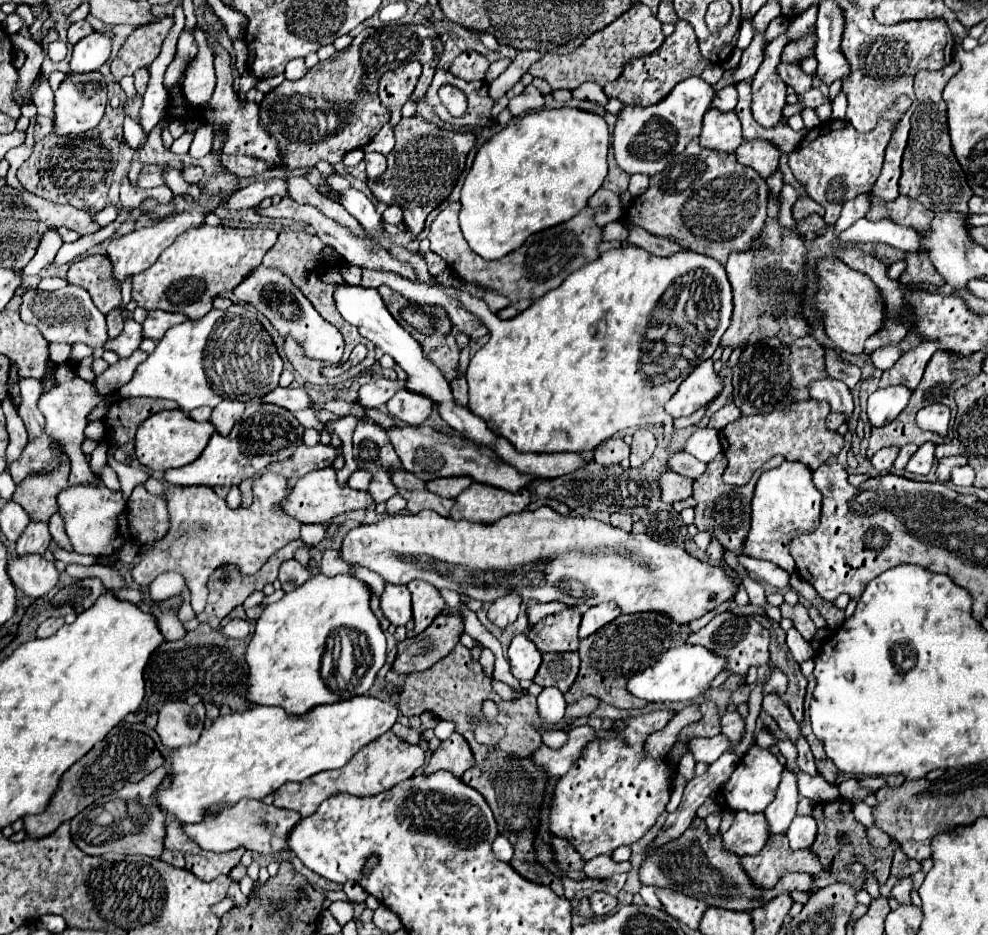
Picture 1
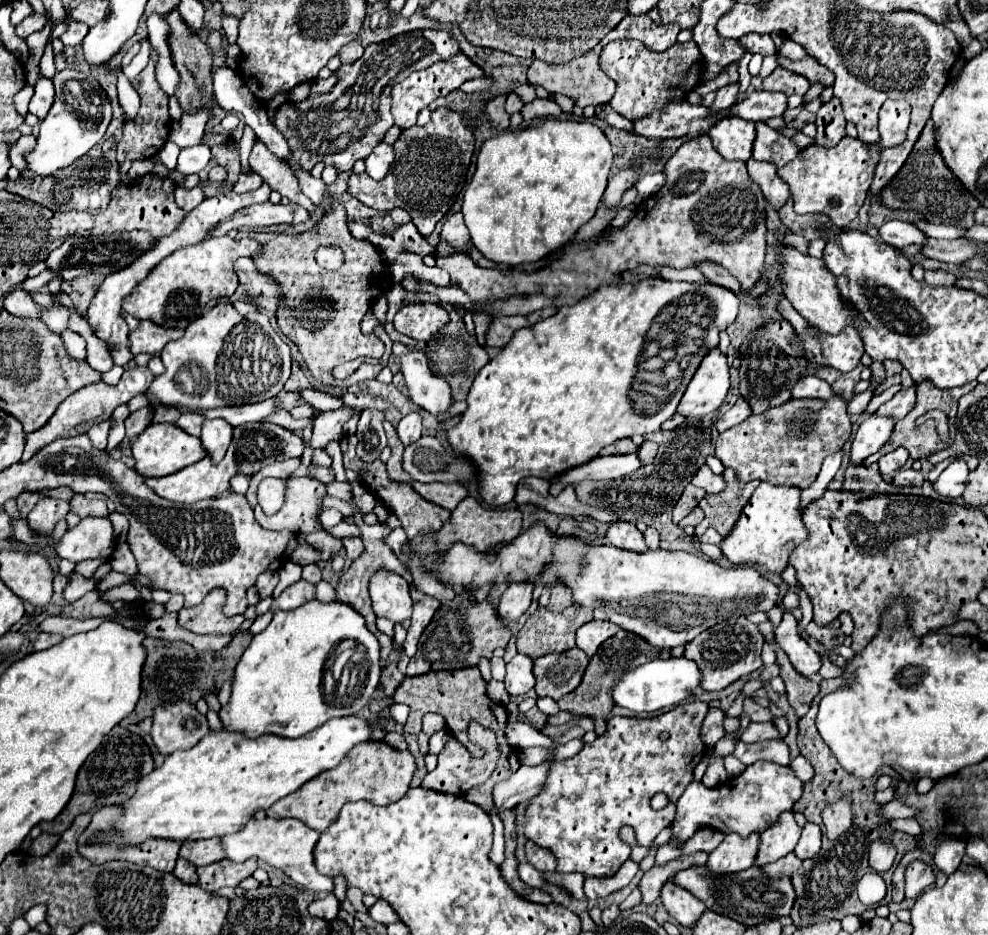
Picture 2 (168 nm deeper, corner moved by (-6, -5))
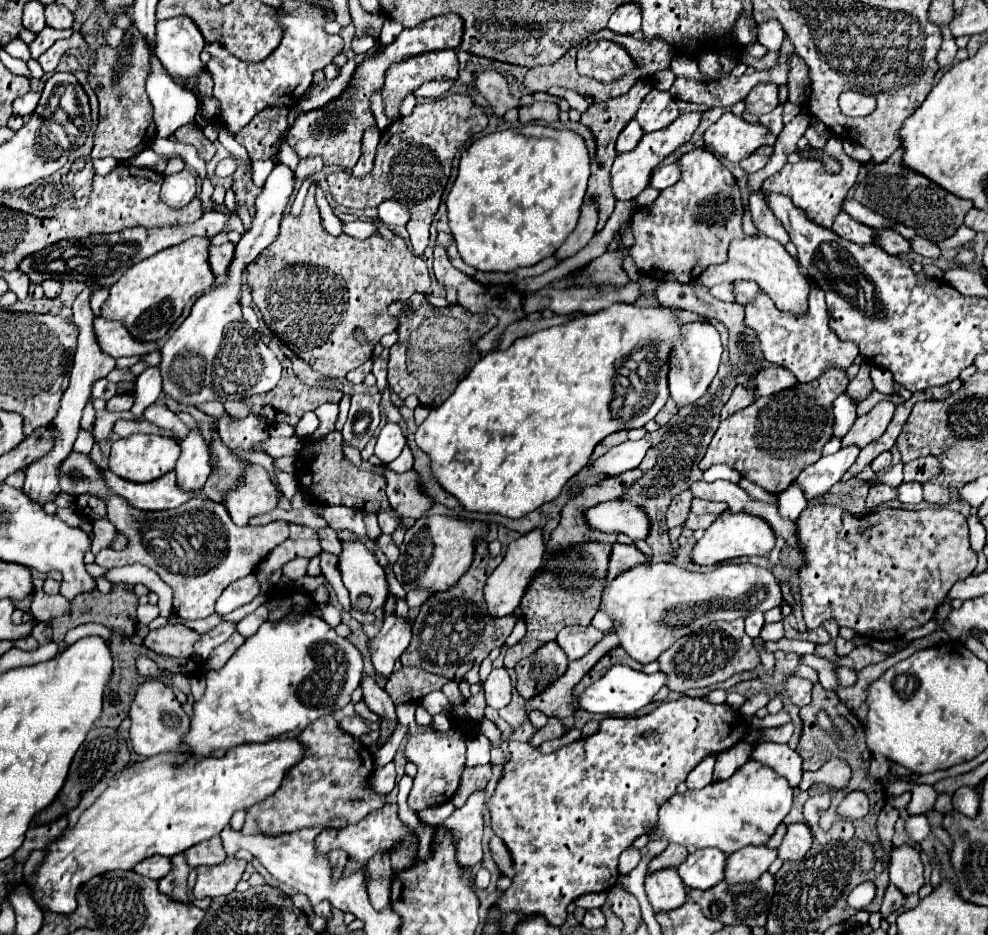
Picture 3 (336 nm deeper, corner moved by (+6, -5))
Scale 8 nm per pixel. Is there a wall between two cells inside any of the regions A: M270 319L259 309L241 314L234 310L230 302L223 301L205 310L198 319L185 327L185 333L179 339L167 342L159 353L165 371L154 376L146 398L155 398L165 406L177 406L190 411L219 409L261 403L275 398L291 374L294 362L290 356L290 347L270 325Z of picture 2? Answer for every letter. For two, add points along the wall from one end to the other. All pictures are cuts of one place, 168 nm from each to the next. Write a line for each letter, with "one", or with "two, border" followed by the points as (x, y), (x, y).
A: one

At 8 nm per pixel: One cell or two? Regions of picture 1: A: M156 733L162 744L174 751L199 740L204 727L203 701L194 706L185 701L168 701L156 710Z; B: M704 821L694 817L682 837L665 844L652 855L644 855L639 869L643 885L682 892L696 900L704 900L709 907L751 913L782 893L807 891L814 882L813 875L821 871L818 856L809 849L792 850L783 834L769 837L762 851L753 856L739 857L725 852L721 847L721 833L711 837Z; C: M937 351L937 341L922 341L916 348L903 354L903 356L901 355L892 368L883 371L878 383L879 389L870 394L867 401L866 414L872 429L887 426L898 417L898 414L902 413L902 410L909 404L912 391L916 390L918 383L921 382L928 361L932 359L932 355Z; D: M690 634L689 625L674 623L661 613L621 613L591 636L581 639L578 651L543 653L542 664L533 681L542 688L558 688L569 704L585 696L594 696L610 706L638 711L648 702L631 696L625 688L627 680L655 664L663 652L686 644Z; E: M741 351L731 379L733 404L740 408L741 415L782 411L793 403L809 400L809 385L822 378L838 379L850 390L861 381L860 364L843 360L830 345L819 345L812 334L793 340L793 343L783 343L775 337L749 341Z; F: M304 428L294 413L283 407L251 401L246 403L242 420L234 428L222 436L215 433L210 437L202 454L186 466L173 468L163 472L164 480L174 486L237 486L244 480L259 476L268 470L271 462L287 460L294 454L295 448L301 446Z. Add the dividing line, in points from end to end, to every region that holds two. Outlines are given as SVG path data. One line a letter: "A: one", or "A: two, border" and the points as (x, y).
A: one
B: two, border (740, 857), (741, 866), (746, 874), (766, 889), (789, 872), (807, 872), (812, 875)
C: two, border (879, 388), (882, 386), (888, 387), (893, 384), (904, 384), (911, 391)
D: two, border (578, 651), (580, 661), (578, 673), (569, 688), (563, 693)
E: two, border (822, 345), (824, 349), (823, 365), (829, 376)
F: one

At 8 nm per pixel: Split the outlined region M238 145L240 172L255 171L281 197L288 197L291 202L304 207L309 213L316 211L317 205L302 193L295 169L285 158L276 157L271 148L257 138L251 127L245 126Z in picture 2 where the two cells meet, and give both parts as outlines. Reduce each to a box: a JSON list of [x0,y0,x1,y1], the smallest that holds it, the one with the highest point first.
[[238,126,257,173],[249,138,317,213]]

